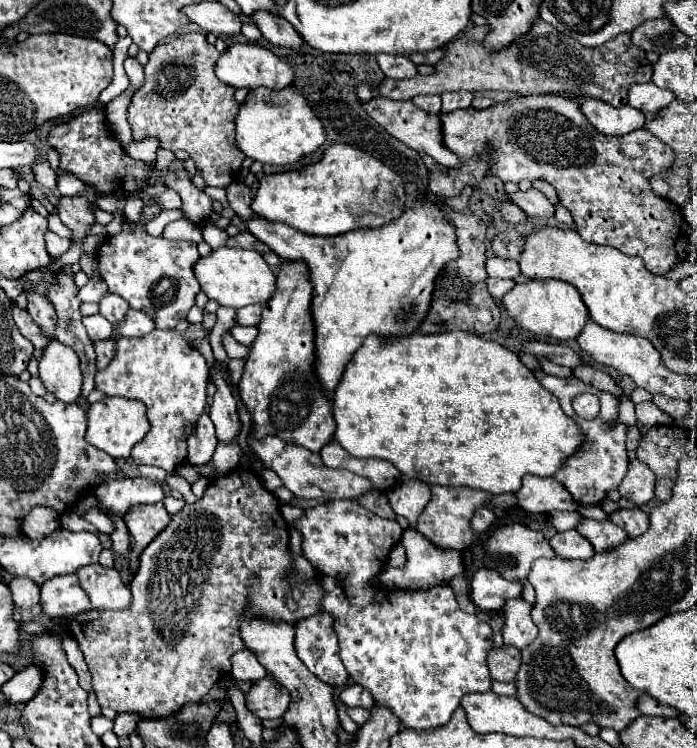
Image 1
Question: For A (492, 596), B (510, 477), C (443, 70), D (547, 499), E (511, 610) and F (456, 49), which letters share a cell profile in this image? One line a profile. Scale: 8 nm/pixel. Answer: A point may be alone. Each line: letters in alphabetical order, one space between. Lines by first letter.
A
B
C F
D
E

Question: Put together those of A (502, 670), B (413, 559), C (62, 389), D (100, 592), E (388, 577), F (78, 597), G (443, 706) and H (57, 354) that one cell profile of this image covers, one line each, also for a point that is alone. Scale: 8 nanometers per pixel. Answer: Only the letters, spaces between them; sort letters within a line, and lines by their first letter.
A
B E
C H
D
F
G

